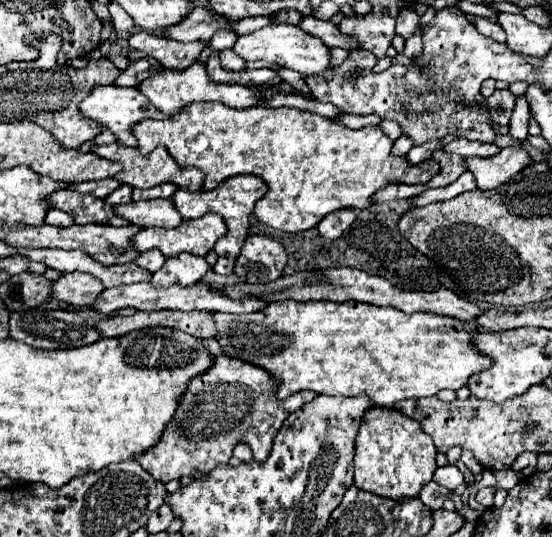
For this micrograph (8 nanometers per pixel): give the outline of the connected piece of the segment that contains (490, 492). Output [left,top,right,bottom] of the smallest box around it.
[476,488,496,508]

